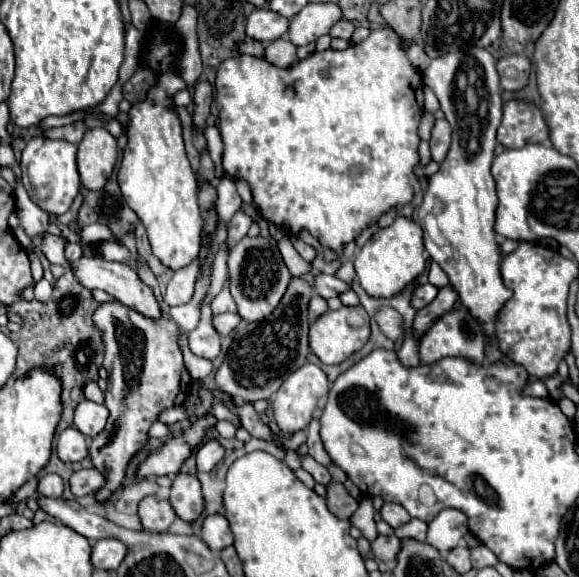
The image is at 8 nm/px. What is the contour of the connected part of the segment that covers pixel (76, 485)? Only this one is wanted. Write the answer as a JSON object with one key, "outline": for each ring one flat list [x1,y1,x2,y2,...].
{"outline":[[96,468,90,470,78,470,72,474,70,478,70,492,74,496,86,496,98,490,98,486,102,486,104,478,100,476,100,472]]}

